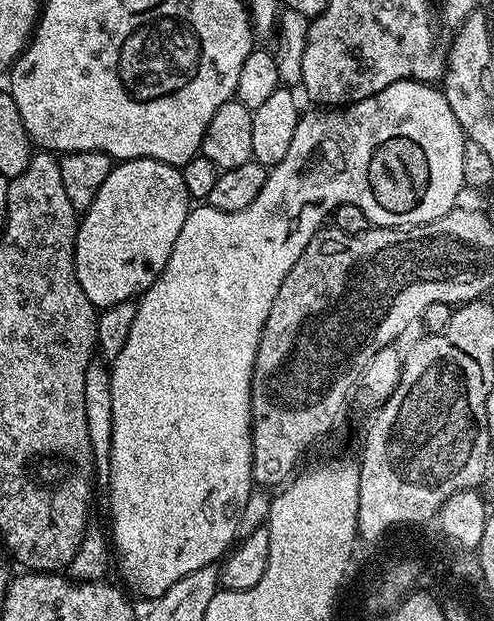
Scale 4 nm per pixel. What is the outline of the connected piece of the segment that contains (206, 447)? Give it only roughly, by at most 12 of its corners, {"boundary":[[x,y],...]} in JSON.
{"boundary":[[406,79],[300,114],[253,205],[188,210],[113,389],[111,531],[163,595],[236,542],[273,297],[339,206],[455,210]]}

